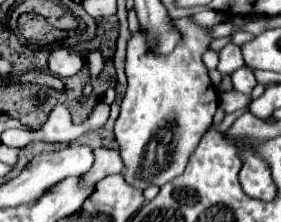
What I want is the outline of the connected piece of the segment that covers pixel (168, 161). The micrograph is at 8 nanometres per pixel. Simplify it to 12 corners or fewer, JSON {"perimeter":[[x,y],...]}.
{"perimeter":[[171,21],[179,45],[127,43],[115,123],[137,189],[181,175],[213,125],[213,35]]}

